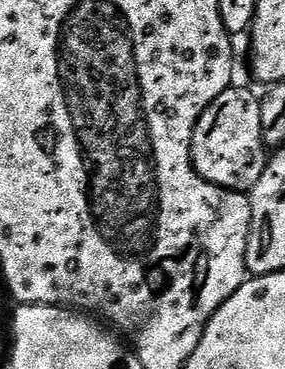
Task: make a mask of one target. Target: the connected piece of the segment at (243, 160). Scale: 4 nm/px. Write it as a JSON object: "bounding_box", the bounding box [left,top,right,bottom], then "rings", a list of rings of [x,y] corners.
{"bounding_box":[192,85,268,192],"rings":[[[232,85],[200,117],[192,137],[192,161],[202,179],[226,191],[249,192],[260,181],[268,162],[268,148],[260,129],[261,98],[246,87]]]}

